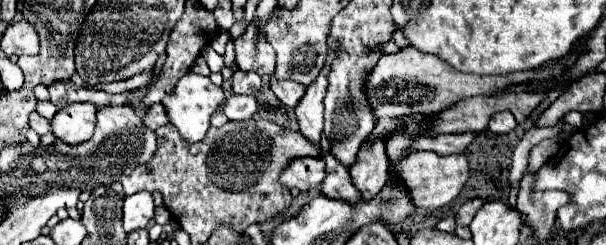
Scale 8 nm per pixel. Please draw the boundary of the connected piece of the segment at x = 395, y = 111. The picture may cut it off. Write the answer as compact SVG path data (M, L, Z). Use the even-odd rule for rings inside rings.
M407 46L395 54L387 54L387 56L379 58L379 62L369 70L365 94L367 94L373 118L375 118L375 122L379 122L385 116L397 118L397 116L415 114L415 112L423 112L423 114L439 112L467 96L493 94L497 90L505 90L511 84L521 84L525 80L549 78L555 74L559 76L561 70L563 68L559 62L547 62L539 70L529 70L529 72L515 72L515 74L507 74L507 76L475 76L475 74L457 72L449 64L439 60L437 56L431 56L417 48Z

